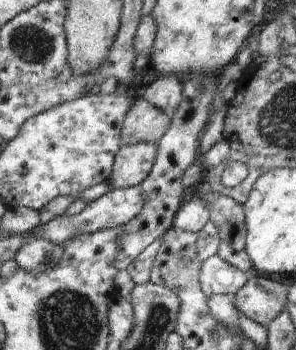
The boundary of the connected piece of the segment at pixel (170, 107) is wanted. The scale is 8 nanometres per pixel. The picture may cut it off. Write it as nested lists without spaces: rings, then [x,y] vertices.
[[[163,75],[145,88],[142,97],[172,118],[183,98],[182,78],[175,75]]]

